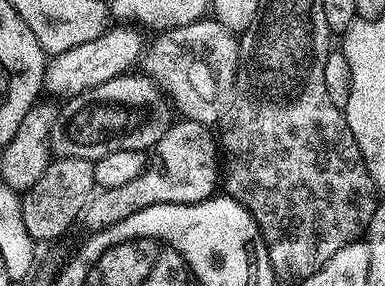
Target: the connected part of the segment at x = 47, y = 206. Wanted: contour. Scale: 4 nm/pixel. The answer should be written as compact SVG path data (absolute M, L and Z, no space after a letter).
M57 158L50 161L48 168L39 176L32 190L21 194L23 224L31 232L34 243L49 242L52 238L61 238L69 230L69 225L81 217L89 199L95 193L93 181L93 162L87 158Z

